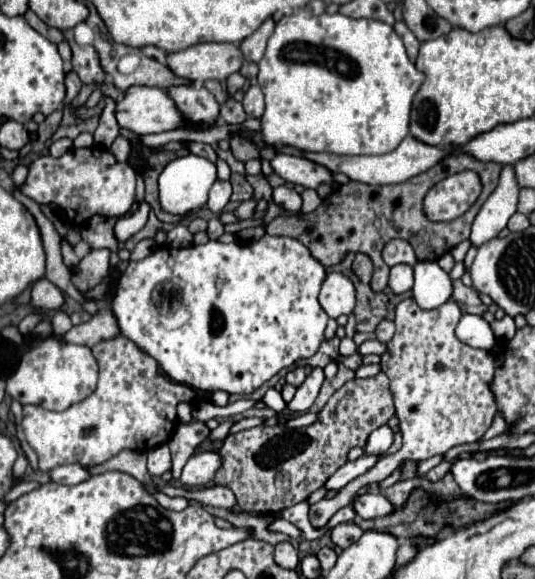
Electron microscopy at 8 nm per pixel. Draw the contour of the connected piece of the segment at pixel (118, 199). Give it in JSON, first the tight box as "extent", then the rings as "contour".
{"extent":[19,148,135,226],"contour":[[[73,148],[61,158],[37,158],[29,166],[27,182],[19,190],[37,204],[57,204],[71,226],[81,226],[93,214],[123,216],[131,208],[135,200],[135,170],[127,162],[117,162],[105,148]]]}

